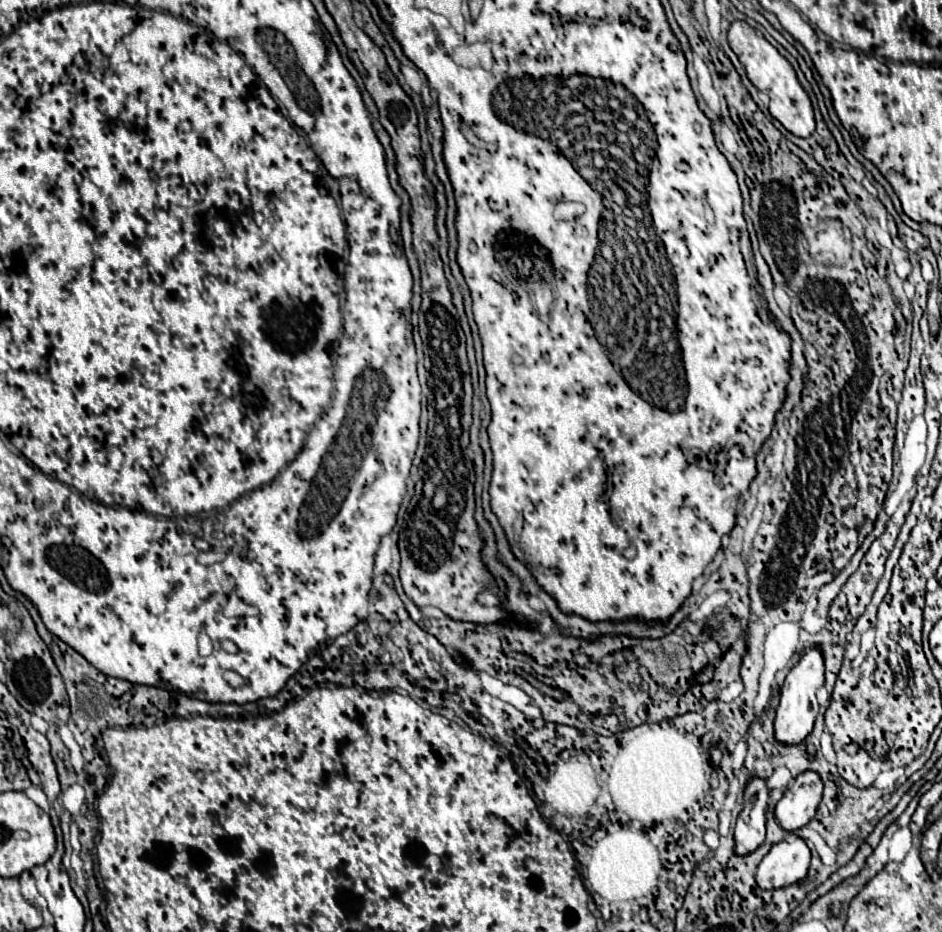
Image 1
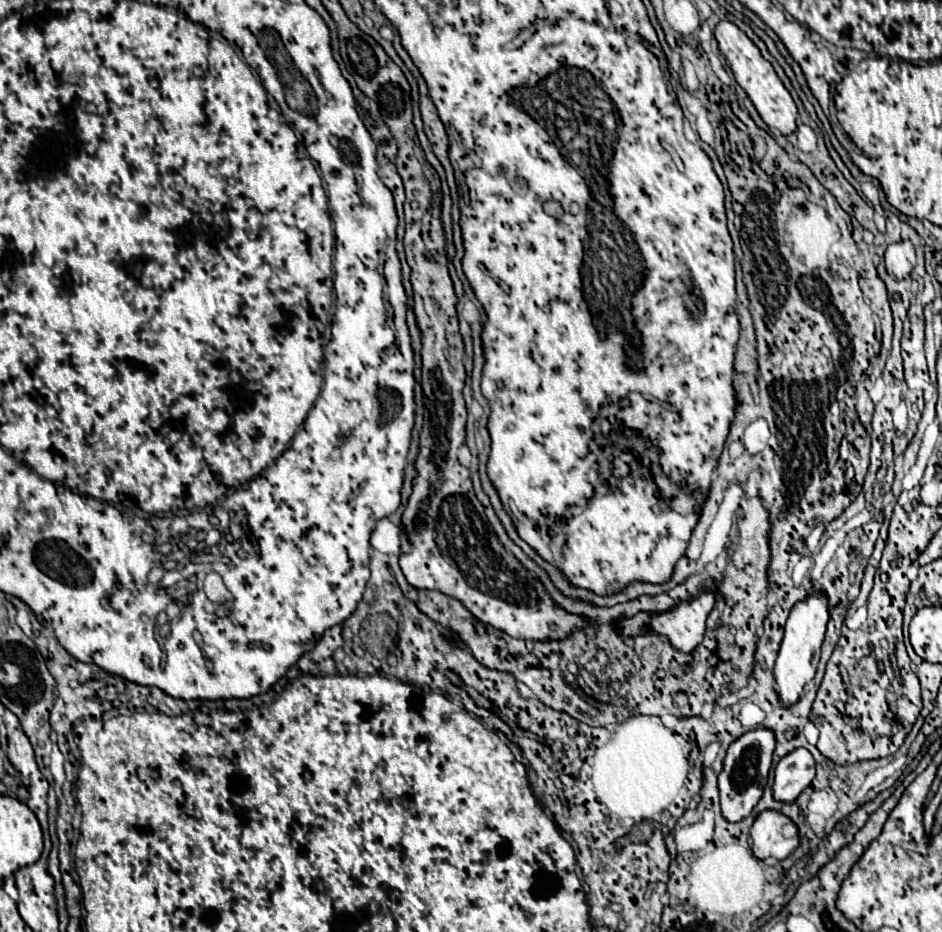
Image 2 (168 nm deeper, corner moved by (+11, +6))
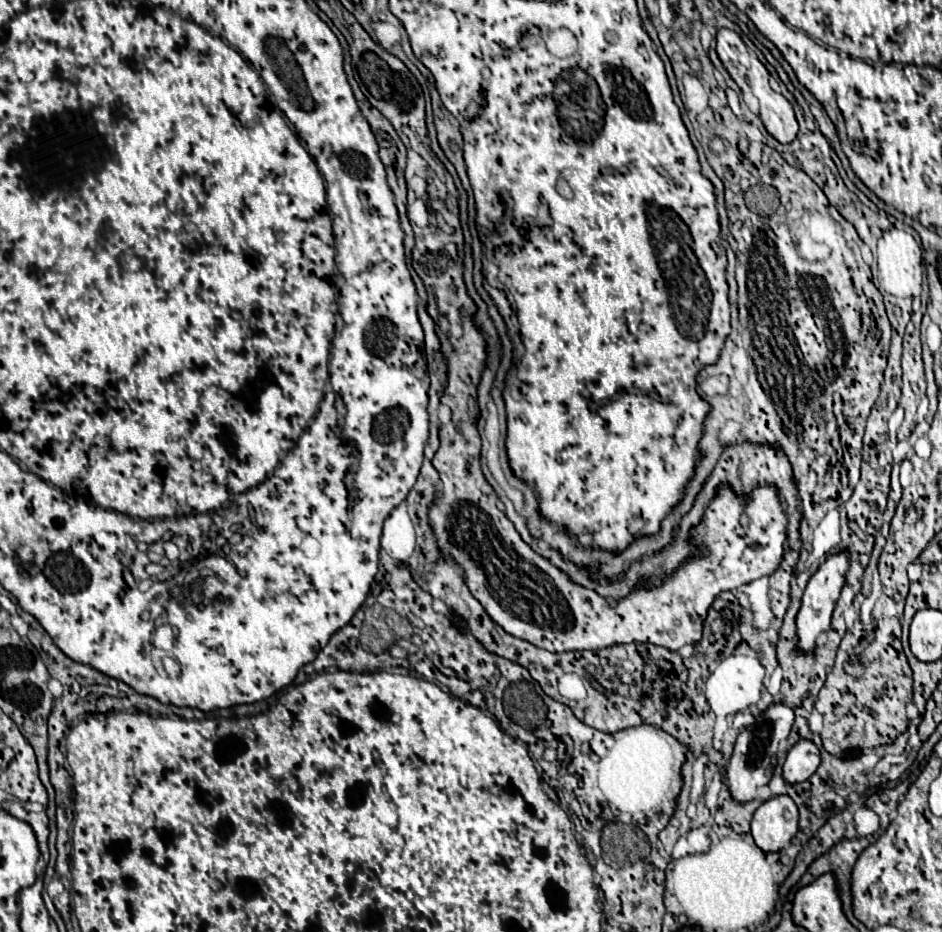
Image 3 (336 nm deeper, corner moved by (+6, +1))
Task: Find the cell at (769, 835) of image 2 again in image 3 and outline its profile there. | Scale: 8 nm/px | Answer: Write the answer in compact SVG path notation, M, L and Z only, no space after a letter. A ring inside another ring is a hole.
M786 796L764 802L752 818L752 836L760 850L780 852L798 834L798 810Z

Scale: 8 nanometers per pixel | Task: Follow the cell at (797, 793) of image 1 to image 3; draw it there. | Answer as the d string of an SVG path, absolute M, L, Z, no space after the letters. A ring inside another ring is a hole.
M802 740L796 742L796 746L788 752L782 778L786 780L786 784L798 784L808 780L818 770L818 766L820 766L820 752L816 744Z

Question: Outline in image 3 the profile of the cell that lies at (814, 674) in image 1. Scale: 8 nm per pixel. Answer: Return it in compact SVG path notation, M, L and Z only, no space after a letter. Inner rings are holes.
M846 552L834 554L810 578L810 582L808 582L808 586L804 590L804 596L802 596L802 606L800 606L798 616L796 616L796 636L798 636L796 648L798 648L798 652L802 652L802 654L814 654L814 650L818 646L818 636L822 632L830 630L832 610L834 610L834 604L836 604L836 600L840 596L840 590L842 590L842 584L844 584L842 574L846 572L846 568L848 568Z

